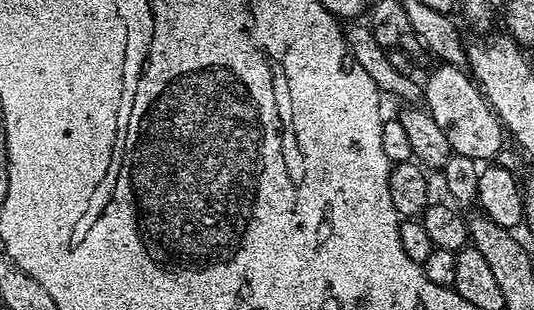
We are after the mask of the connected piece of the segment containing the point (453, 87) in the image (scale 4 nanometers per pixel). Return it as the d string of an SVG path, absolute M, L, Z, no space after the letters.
M442 64L436 67L425 81L425 108L433 116L433 120L437 120L441 132L445 132L445 140L449 140L452 151L474 158L480 164L498 159L495 157L503 146L505 129L487 103L487 97L475 78L467 70Z

